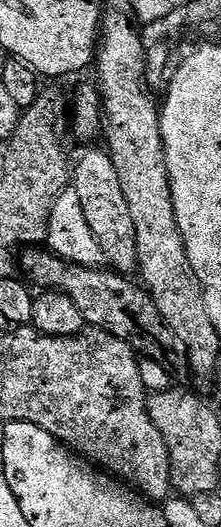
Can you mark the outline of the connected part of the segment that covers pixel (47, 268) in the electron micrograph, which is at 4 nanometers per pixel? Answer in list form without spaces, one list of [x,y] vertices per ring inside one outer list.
[[[44,247],[25,248],[19,254],[18,269],[19,272],[21,269],[25,273],[23,276],[33,286],[35,286],[34,284],[40,285],[36,287],[44,291],[61,293],[74,299],[74,307],[78,307],[78,311],[82,311],[85,326],[101,329],[122,339],[126,344],[132,346],[141,358],[149,357],[163,365],[175,366],[176,353],[178,357],[176,336],[168,330],[168,325],[162,319],[162,315],[147,289],[137,284],[135,280],[132,282],[132,279],[127,276],[109,271],[104,267],[75,265],[73,261],[63,261],[57,253]]]

